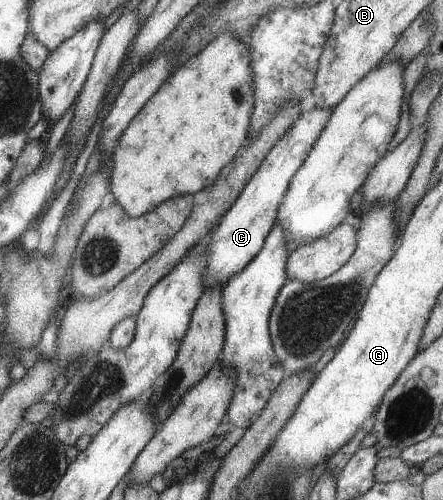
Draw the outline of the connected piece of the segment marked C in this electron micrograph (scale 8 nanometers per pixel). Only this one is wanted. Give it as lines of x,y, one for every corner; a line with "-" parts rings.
333,108
302,110
299,117
266,153
258,170
250,177
234,204
221,218
212,232
209,242
209,259
205,272
205,288
218,283
224,286
227,280
240,272
260,252
266,236
275,225
279,206
284,200
296,171
304,164
326,124
332,116

